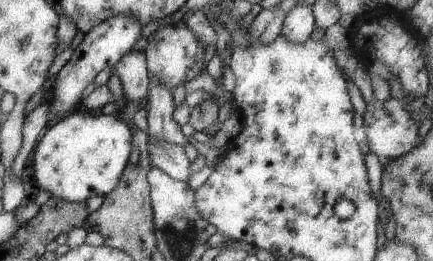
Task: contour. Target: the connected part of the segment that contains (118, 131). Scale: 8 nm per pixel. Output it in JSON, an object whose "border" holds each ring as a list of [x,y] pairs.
{"border":[[[76,109],[46,127],[28,164],[26,182],[30,190],[35,186],[58,200],[85,203],[93,196],[106,196],[118,184],[132,150],[131,128],[113,115],[95,115]]]}

